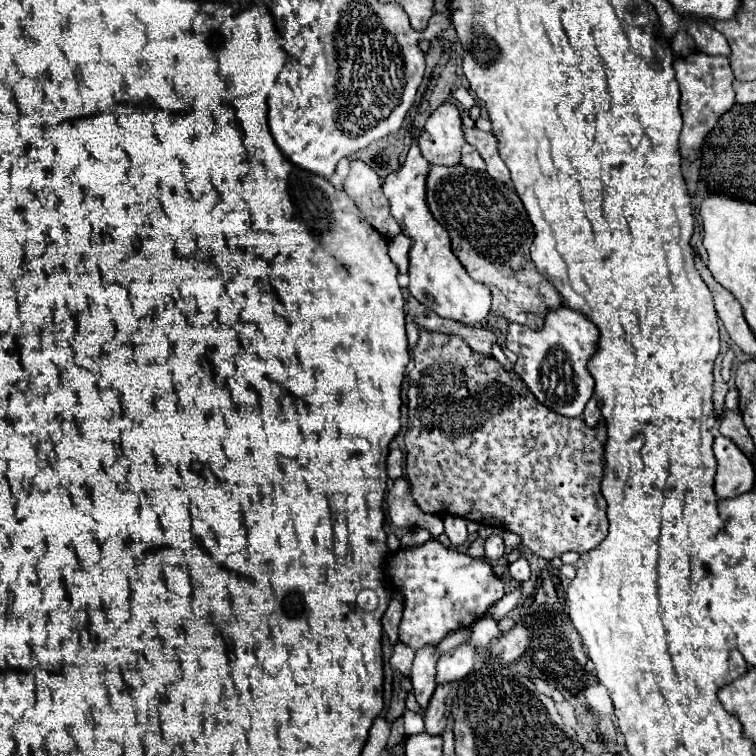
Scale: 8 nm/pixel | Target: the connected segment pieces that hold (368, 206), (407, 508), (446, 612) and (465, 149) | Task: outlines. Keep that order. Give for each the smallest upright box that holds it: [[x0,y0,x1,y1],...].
[[344,162,400,238],[386,478,444,538],[386,538,504,650],[460,144,484,170]]

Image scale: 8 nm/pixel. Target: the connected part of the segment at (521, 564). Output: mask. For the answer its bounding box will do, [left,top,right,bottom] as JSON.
[508,556,530,582]

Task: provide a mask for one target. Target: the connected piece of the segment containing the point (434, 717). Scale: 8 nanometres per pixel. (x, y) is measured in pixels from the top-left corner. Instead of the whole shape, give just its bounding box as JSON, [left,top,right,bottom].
[424,684,458,736]

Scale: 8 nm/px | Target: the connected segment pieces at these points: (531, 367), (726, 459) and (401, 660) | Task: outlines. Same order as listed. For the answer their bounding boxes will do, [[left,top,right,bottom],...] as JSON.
[[506,306,598,418],[712,436,754,498],[390,644,414,676]]

